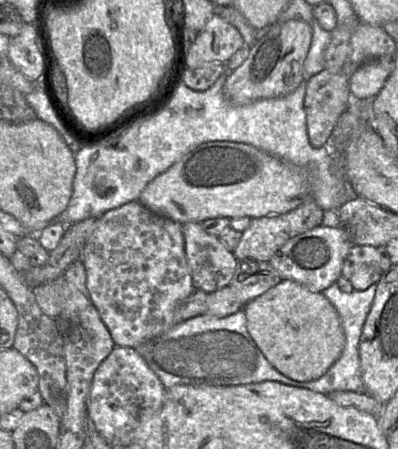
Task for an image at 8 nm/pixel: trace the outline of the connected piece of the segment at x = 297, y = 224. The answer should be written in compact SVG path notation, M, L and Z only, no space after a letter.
M309 198L285 214L253 218L248 228L242 232L233 254L238 261L253 259L268 262L288 240L321 225L323 216L324 210L313 198Z

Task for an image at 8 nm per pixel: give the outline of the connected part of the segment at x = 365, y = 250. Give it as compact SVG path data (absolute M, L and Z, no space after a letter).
M352 245L343 262L341 276L350 281L353 289L364 291L377 284L382 275L376 247Z

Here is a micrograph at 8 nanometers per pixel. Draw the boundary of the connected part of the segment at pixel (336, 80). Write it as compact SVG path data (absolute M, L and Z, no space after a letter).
M323 70L308 79L304 107L311 145L319 148L327 143L339 117L347 108L350 96L350 78L342 73Z

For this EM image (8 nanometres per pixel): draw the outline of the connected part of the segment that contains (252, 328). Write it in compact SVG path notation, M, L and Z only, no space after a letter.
M282 280L243 308L247 330L280 373L299 381L320 378L337 361L345 346L345 335L335 307L321 292L312 292L292 280Z

